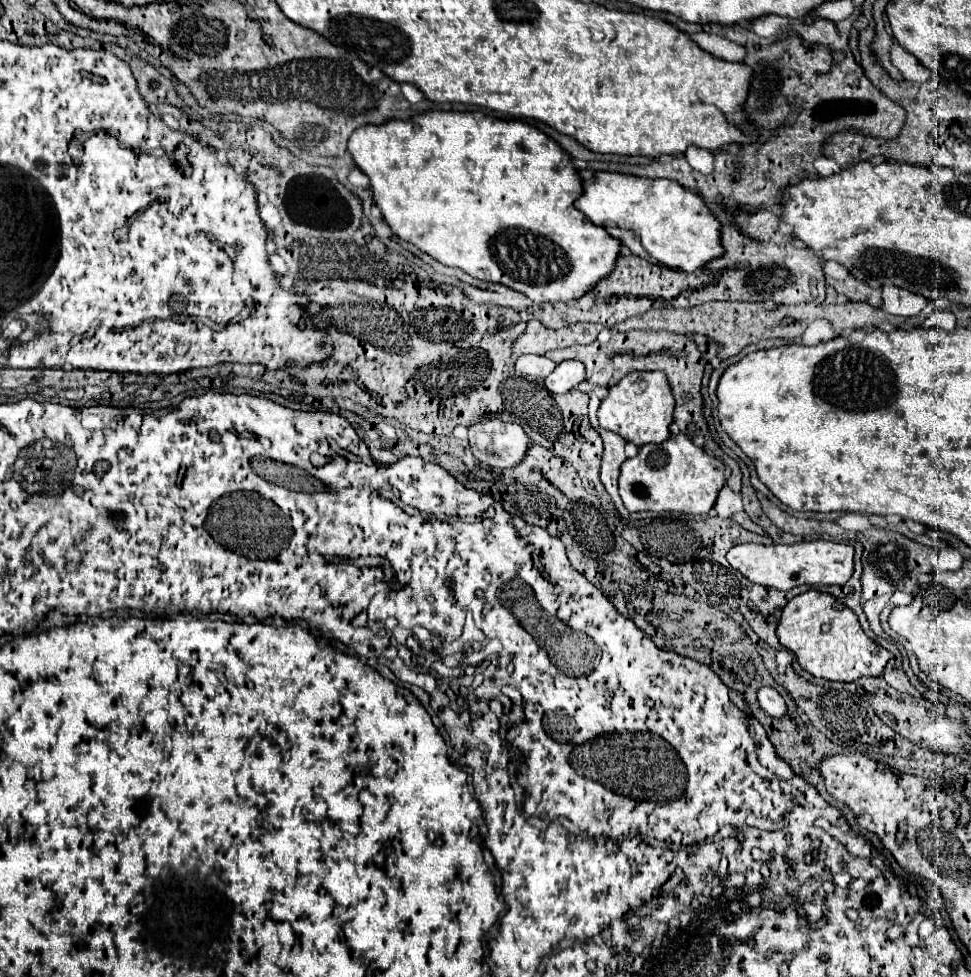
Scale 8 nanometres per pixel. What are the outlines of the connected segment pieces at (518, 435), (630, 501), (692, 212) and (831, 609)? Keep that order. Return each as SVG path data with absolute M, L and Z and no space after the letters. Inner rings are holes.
M487 420L469 428L469 444L477 460L503 470L521 462L529 438L519 424Z
M677 434L661 444L641 446L635 458L621 464L619 494L629 512L667 510L681 514L707 514L725 484L723 472L725 466L721 460L709 456L703 448L697 448L685 434Z
M597 172L593 178L583 180L583 194L575 206L593 224L621 240L635 256L657 266L693 272L723 254L719 222L711 216L703 198L673 180Z
M809 590L793 598L785 608L777 626L781 646L791 650L801 664L815 678L855 682L863 676L881 676L891 652L871 640L859 626L857 616L837 598L825 592Z

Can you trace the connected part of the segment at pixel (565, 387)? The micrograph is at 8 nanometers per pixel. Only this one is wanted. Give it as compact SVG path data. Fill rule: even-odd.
M567 360L567 362L561 362L545 378L545 388L553 394L565 394L565 392L573 390L583 380L585 380L585 366L577 360Z

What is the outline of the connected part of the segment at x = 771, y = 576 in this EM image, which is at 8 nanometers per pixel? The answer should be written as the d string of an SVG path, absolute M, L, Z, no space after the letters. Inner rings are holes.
M815 540L801 544L769 544L769 546L737 544L726 554L726 559L747 580L775 590L791 590L801 584L809 586L845 584L853 574L853 546L829 540Z

